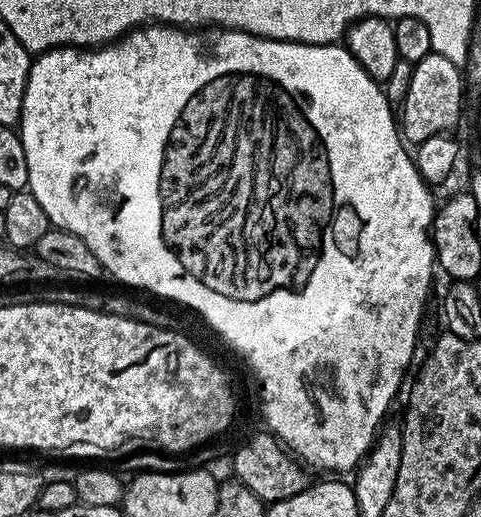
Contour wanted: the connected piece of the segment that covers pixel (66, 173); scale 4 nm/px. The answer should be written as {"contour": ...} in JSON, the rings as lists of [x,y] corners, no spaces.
{"contour":[[[152,23],[135,28],[120,40],[100,48],[50,48],[48,52],[40,53],[29,65],[19,135],[23,142],[23,154],[27,154],[27,178],[29,179],[27,190],[33,195],[35,202],[43,206],[43,214],[47,214],[52,227],[67,230],[75,234],[75,238],[83,238],[83,242],[87,242],[87,246],[91,249],[91,254],[99,258],[102,269],[108,275],[110,272],[119,283],[130,284],[133,288],[142,288],[145,292],[154,292],[165,300],[174,300],[175,303],[198,312],[249,363],[250,370],[257,375],[257,380],[261,383],[261,412],[265,415],[266,424],[264,427],[276,436],[302,465],[325,472],[321,474],[341,474],[337,472],[349,471],[352,473],[360,465],[361,461],[373,451],[373,445],[376,444],[378,435],[386,423],[385,415],[388,414],[389,407],[392,406],[393,399],[401,388],[401,383],[403,383],[402,388],[406,383],[405,371],[408,370],[409,363],[417,352],[417,335],[421,332],[421,319],[424,318],[425,307],[429,304],[429,291],[433,288],[433,272],[435,273],[435,253],[431,235],[435,203],[433,204],[434,189],[426,184],[425,179],[419,174],[417,161],[411,155],[399,131],[395,108],[389,104],[384,87],[374,80],[373,75],[354,58],[344,43],[300,44],[263,38],[234,28],[202,26],[190,30]]]}

